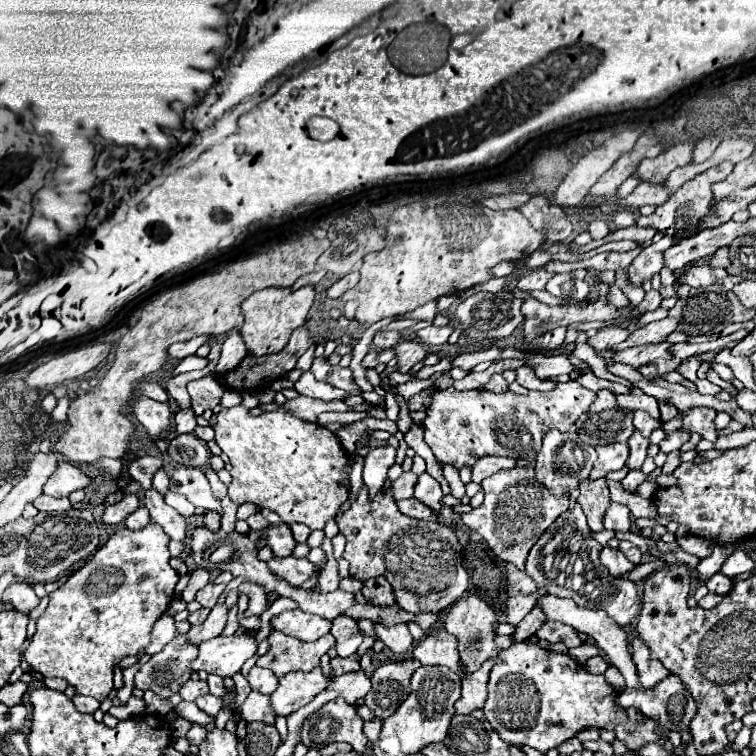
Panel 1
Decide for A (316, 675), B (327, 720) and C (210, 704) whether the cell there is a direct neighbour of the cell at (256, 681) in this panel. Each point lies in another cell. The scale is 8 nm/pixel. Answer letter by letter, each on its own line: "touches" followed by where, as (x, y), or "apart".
A: touches (276, 688)
B: apart
C: apart

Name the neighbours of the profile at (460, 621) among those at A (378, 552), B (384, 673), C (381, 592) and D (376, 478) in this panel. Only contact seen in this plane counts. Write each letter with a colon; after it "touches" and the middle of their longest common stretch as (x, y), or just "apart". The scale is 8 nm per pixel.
A: touches (455, 601)
B: apart
C: apart
D: apart

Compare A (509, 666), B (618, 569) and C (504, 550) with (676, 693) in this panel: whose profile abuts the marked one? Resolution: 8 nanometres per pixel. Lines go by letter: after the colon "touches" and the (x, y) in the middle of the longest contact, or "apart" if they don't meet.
A: touches (618, 702)
B: apart
C: apart

